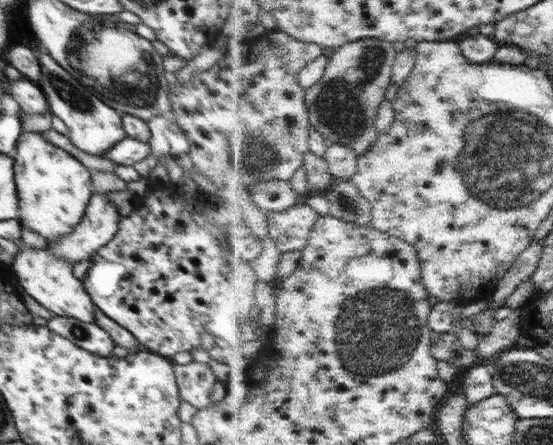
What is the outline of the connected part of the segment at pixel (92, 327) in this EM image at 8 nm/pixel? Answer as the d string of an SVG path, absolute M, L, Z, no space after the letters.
M58 316L49 320L46 327L83 350L100 357L111 357L117 346L109 334L95 323L89 324L74 318Z

